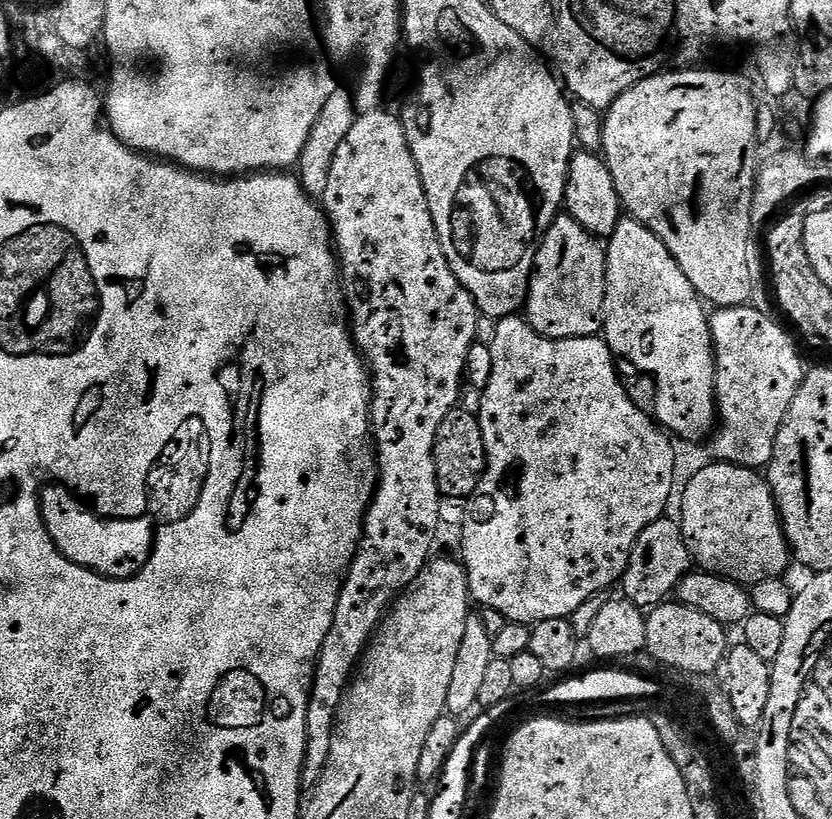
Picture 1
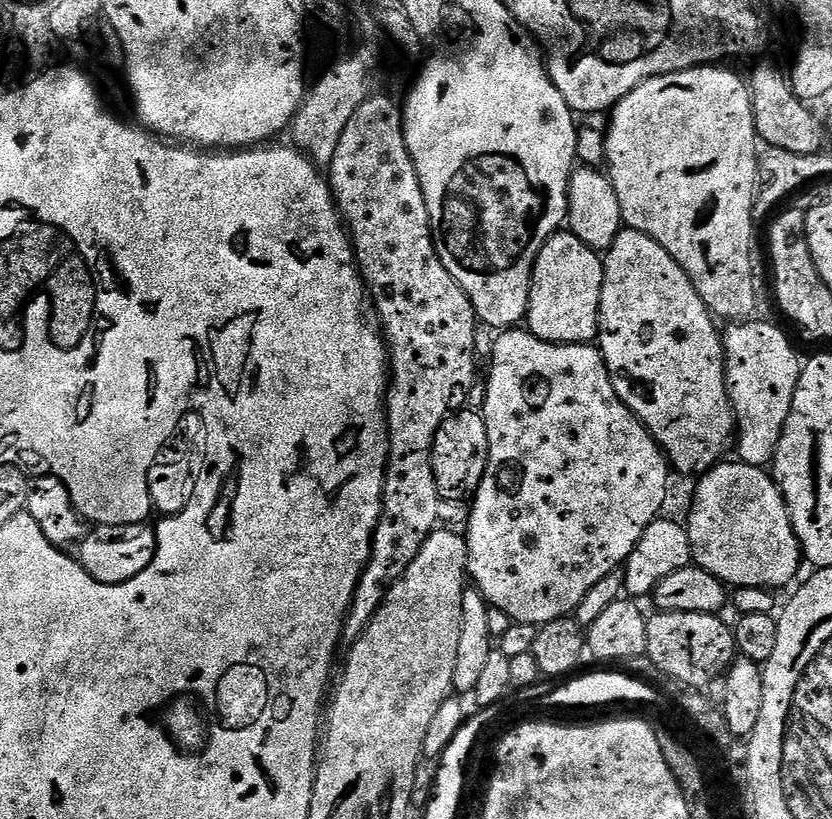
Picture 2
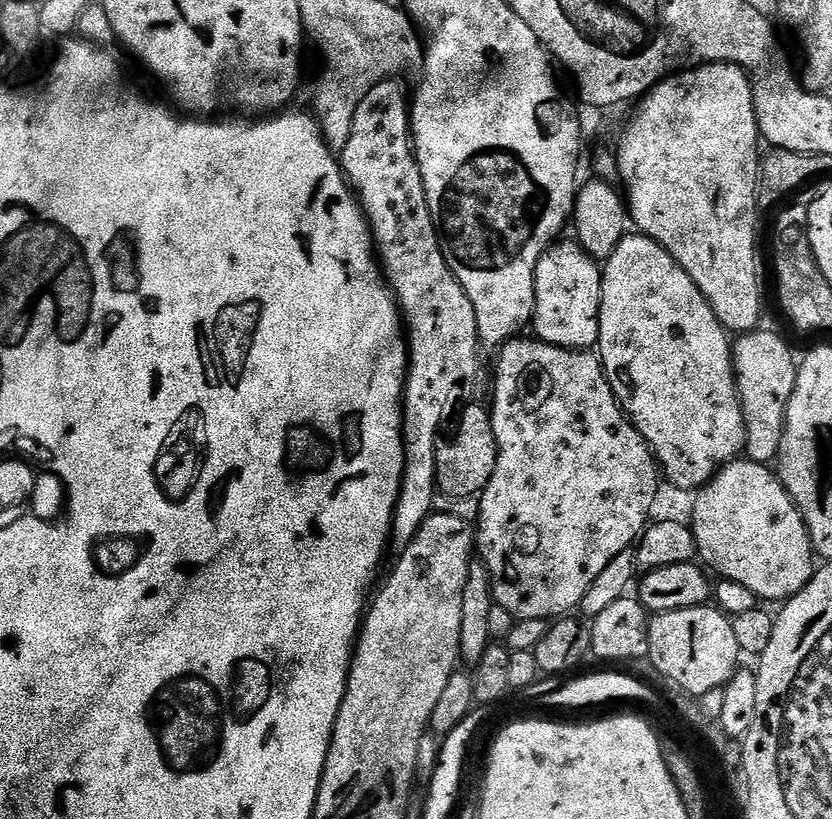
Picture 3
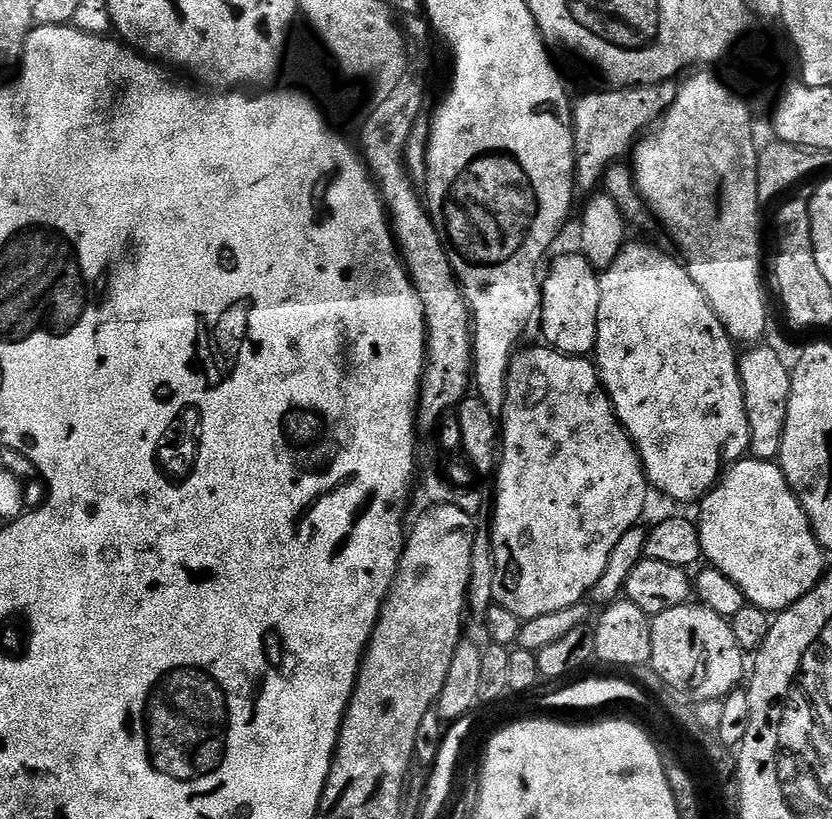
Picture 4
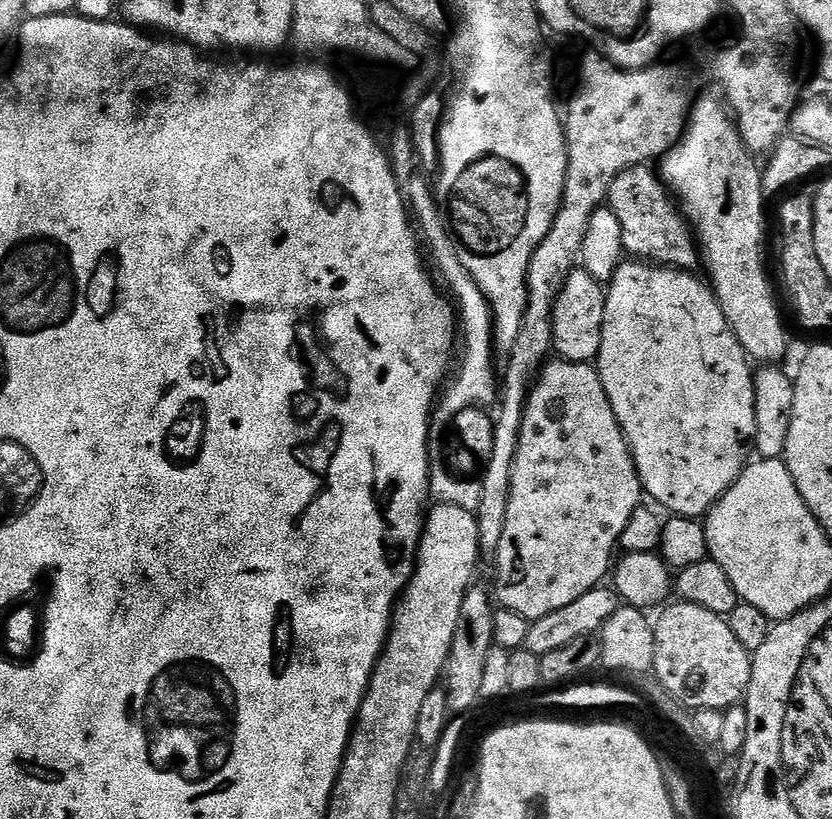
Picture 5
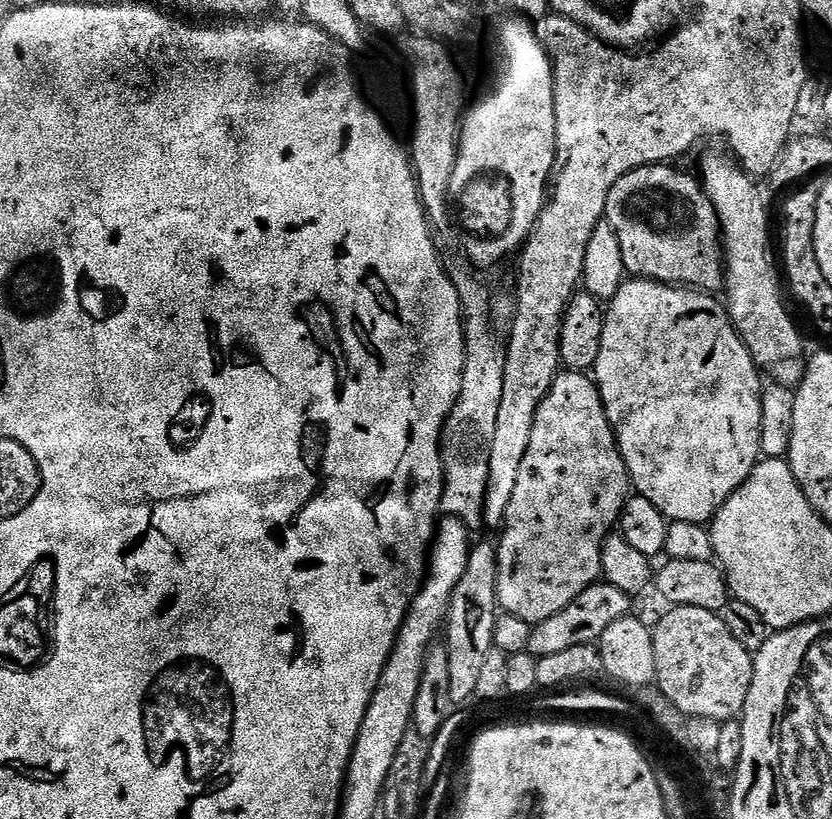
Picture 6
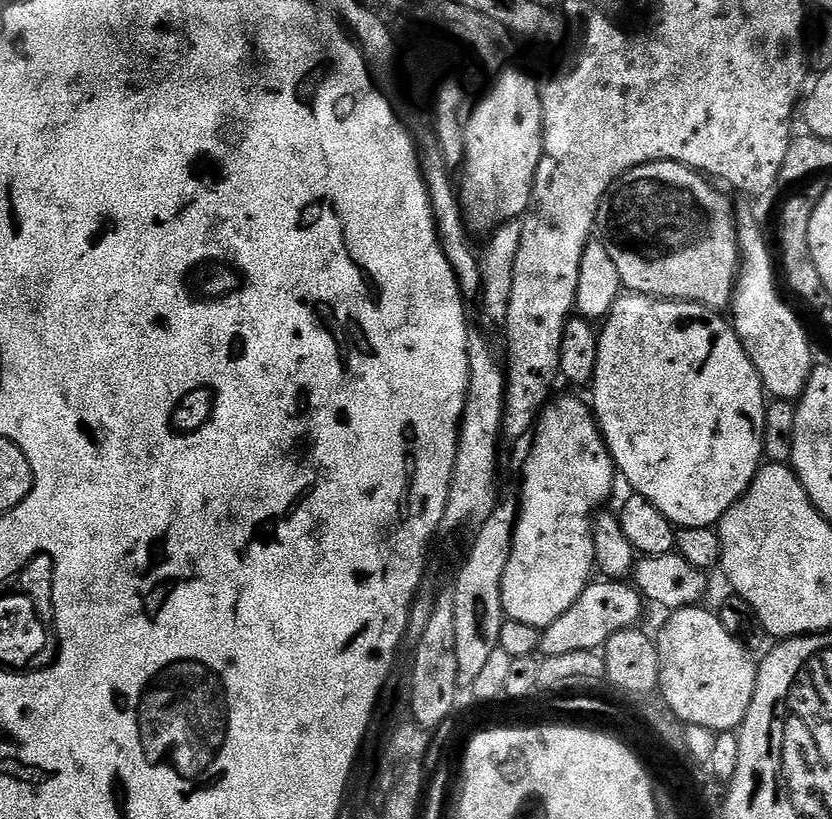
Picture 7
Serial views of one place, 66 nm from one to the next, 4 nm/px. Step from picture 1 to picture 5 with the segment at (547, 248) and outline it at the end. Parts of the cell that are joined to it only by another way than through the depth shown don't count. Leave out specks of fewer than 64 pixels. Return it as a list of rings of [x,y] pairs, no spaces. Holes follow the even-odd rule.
[[[573,270],[564,279],[552,311],[552,347],[561,360],[592,364],[602,346],[602,318],[606,314],[606,288],[583,270]]]

